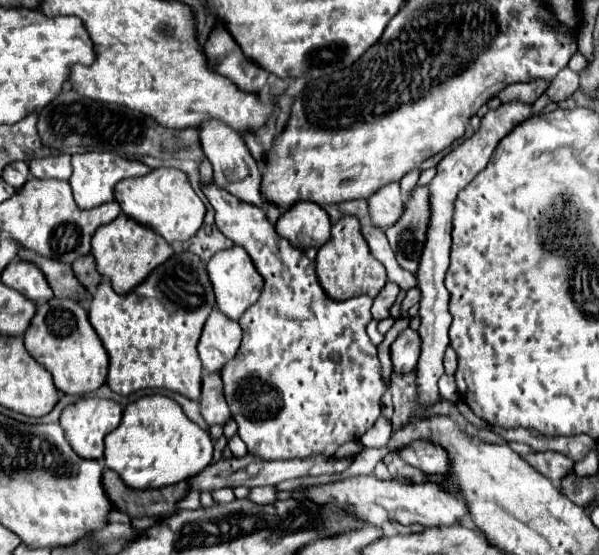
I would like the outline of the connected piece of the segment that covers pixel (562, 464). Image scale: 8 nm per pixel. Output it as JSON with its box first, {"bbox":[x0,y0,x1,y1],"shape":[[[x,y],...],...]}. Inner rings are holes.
{"bbox":[508,443,574,481],"shape":[[[508,443],[524,461],[528,461],[536,471],[540,471],[544,477],[548,477],[550,481],[560,481],[560,479],[564,479],[570,471],[572,471],[572,467],[574,467],[574,463],[572,463],[572,459],[568,459],[568,457],[564,457],[564,455],[560,455],[560,453],[556,453],[556,451],[534,451],[532,447],[528,447],[528,445],[524,445],[524,443]]]}

